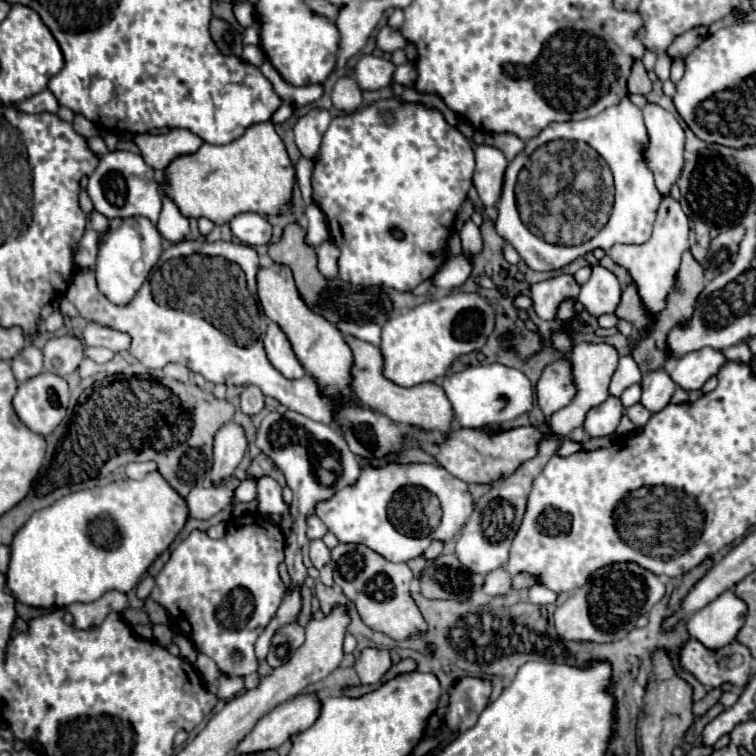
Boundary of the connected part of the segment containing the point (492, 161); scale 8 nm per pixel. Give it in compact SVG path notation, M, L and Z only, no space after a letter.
M490 145L476 147L476 169L474 169L474 185L484 207L496 205L502 195L504 171L506 171L506 157L500 149Z

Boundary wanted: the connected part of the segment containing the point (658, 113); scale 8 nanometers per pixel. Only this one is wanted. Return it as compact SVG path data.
M646 103L642 113L650 135L648 161L656 177L656 187L666 197L684 167L684 131L676 117L656 103Z

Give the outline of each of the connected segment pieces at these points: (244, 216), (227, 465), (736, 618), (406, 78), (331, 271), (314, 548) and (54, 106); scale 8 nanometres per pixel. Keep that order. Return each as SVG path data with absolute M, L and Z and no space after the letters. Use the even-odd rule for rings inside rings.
M240 213L230 219L232 233L244 243L244 245L266 245L270 243L272 229L264 215L258 213Z
M230 421L224 427L220 427L220 431L214 437L214 463L210 471L212 485L220 485L234 473L234 469L246 453L246 447L248 443L240 425Z
M728 589L688 617L688 633L708 649L716 651L736 639L744 625L744 617L746 603L734 593L734 589Z
M404 63L404 65L398 65L393 75L393 82L402 86L413 86L416 81L417 72L414 63Z
M324 241L318 249L316 249L316 255L318 255L318 269L320 273L326 277L326 279L334 279L338 275L338 247L334 247L334 243L330 241Z
M322 539L310 541L310 561L316 569L322 569L326 563L330 563L330 549L324 545Z
M48 89L20 101L20 103L14 103L12 105L14 109L22 111L22 113L42 113L42 111L48 111L48 113L56 113L58 111L58 103L54 99L54 95L50 95Z

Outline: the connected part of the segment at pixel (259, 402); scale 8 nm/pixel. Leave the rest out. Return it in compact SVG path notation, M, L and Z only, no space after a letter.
M248 385L244 387L242 395L240 395L240 405L242 405L242 413L246 415L256 415L264 409L264 395L258 387Z

